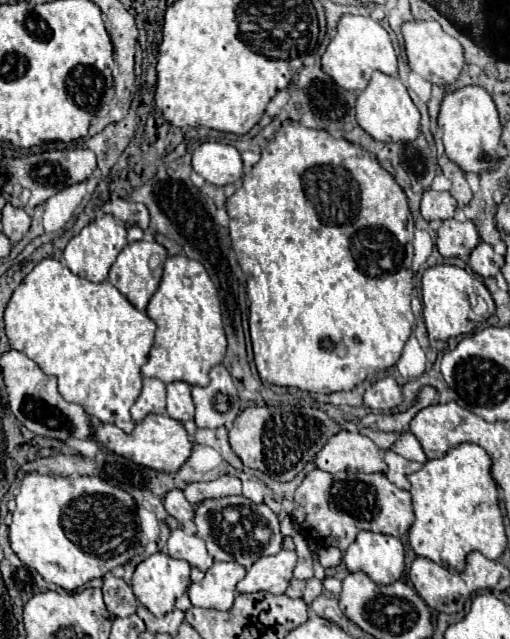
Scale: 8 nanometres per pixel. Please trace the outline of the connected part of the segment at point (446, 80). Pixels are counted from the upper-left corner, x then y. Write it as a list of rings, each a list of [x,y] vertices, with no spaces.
[[[436,20],[406,22],[402,26],[402,34],[404,34],[408,66],[412,68],[412,72],[420,74],[424,80],[438,84],[438,86],[448,86],[448,84],[454,84],[458,80],[462,68],[466,66],[462,46],[456,38],[448,36]]]

